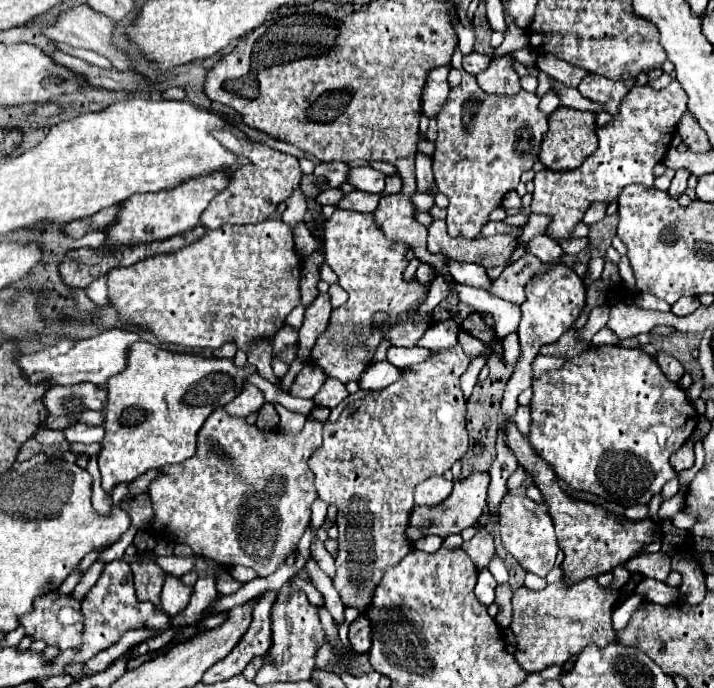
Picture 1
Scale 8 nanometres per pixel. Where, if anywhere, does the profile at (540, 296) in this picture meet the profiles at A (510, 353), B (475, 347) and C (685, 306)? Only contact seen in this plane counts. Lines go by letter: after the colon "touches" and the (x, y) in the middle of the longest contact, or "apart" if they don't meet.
A: touches (519, 347)
B: apart
C: apart

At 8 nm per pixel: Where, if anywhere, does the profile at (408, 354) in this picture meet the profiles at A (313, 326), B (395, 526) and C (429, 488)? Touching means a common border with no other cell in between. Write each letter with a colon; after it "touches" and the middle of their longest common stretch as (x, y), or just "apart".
A: apart
B: touches (418, 361)
C: apart

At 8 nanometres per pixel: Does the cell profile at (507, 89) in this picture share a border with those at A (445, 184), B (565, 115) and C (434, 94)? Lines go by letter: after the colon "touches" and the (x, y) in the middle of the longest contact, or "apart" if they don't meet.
A: touches (493, 94)
B: apart
C: apart

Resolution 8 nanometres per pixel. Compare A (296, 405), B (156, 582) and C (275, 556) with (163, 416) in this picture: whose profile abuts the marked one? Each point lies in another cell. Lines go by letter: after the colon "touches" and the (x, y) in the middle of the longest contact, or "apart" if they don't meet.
A: touches (249, 374)
B: apart
C: touches (196, 440)

